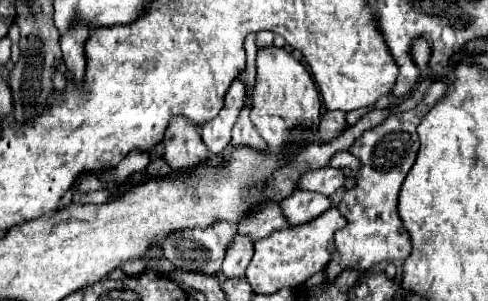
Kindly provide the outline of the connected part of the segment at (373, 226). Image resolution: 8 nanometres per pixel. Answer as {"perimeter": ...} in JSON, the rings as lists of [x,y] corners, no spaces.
{"perimeter":[[[434,81],[414,109],[388,115],[380,125],[366,131],[348,149],[356,159],[360,159],[360,171],[356,175],[356,185],[342,195],[338,205],[346,225],[334,233],[336,249],[326,265],[324,285],[334,283],[342,271],[354,269],[366,273],[380,261],[404,261],[410,255],[410,235],[398,215],[398,193],[418,155],[420,141],[416,127],[430,107],[444,97],[446,87],[448,85],[444,81]]]}

